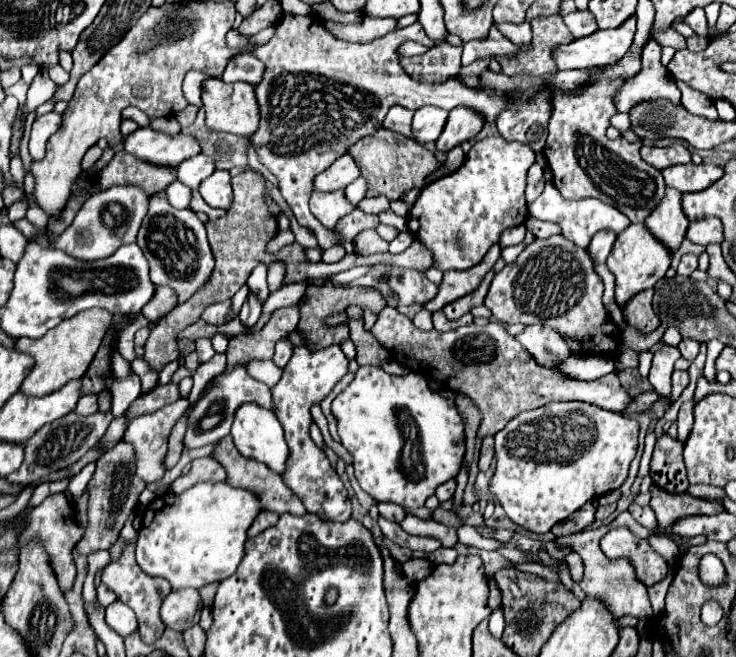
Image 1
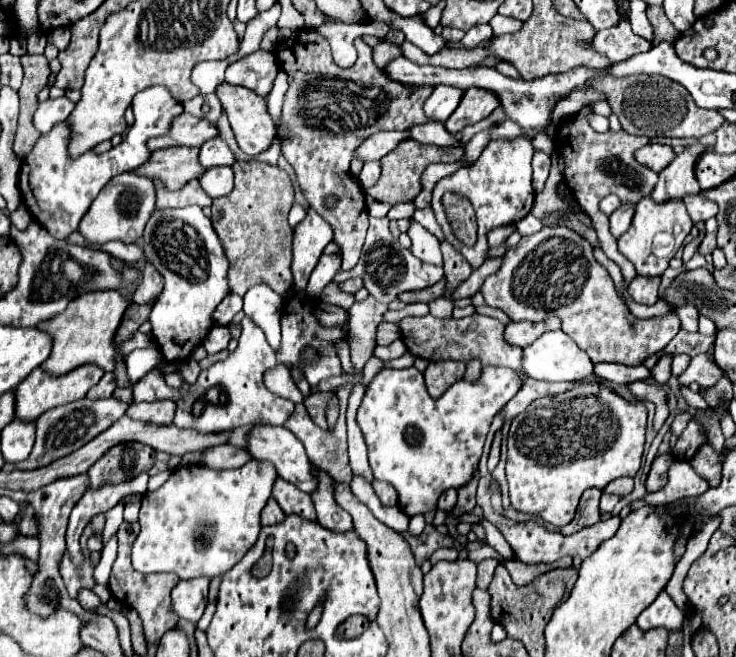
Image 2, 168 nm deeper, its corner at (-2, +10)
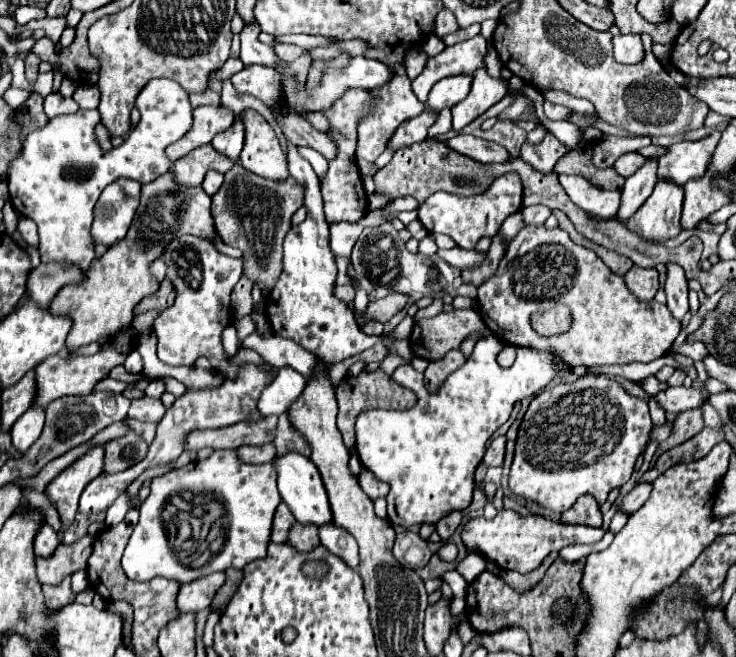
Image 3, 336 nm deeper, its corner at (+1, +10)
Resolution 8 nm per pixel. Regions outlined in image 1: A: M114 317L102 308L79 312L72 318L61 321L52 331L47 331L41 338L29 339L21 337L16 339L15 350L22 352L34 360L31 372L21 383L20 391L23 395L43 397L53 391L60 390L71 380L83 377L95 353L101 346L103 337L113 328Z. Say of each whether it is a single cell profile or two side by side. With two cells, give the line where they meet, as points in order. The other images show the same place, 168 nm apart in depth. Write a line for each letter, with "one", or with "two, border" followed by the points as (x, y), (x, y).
A: one

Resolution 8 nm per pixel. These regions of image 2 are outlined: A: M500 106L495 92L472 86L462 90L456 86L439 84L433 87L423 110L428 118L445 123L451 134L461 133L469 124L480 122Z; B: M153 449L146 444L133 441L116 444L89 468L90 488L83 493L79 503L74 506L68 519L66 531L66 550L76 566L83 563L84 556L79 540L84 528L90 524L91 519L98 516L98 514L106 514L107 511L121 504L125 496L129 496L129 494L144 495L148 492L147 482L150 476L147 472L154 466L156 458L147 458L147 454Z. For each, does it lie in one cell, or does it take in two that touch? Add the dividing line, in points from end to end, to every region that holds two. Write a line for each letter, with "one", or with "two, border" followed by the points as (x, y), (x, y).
A: two, border (464, 90), (456, 108), (446, 118), (445, 122)
B: two, border (146, 472), (138, 473), (131, 479), (116, 483), (107, 482), (95, 488), (90, 487)

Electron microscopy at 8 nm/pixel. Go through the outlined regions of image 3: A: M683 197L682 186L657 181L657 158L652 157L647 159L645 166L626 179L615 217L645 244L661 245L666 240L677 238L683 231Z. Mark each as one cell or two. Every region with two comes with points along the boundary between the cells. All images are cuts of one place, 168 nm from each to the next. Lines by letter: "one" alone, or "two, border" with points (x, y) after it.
A: two, border (657, 181), (643, 204), (628, 219), (625, 225)

